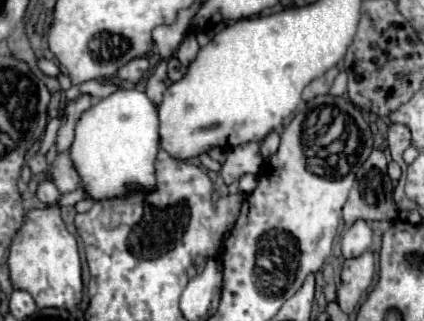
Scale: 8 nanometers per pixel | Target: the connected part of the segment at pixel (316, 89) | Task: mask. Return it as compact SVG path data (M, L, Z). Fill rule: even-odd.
M334 67L334 69L330 69L330 71L326 71L322 77L314 79L314 81L304 89L302 99L304 99L304 101L310 101L314 95L326 95L326 93L330 91L330 87L332 87L336 75L338 75L338 69Z

